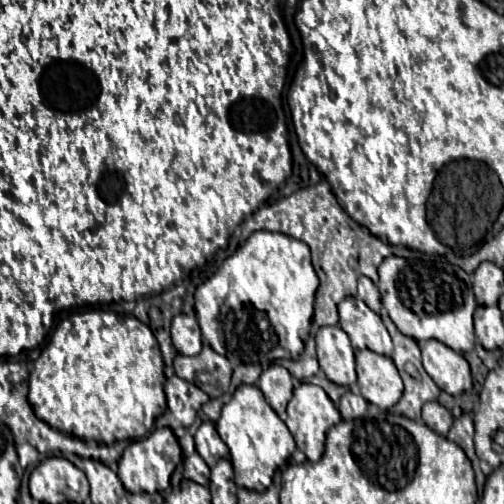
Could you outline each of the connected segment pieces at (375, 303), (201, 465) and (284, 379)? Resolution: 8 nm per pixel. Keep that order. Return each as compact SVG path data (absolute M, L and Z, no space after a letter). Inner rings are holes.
M365 276L359 278L359 294L357 294L357 298L361 298L373 312L379 314L379 310L381 310L379 290L377 290L377 286L375 286L369 278L365 278Z
M193 454L189 458L185 458L185 470L183 476L187 480L193 480L201 486L209 486L209 466L205 464L205 460L201 460L199 454Z
M271 363L259 378L259 388L265 394L265 400L269 402L269 406L277 412L277 416L281 420L287 420L285 406L291 400L291 392L293 392L291 374L283 366Z

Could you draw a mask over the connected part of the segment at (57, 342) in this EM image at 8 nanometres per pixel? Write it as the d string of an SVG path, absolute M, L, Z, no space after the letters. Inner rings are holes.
M93 310L93 312L79 312L79 314L71 314L69 318L65 318L57 330L51 336L51 342L45 346L45 350L41 352L41 356L35 362L35 370L31 370L29 374L29 402L33 406L33 412L39 420L47 422L51 428L69 434L69 436L77 436L83 440L97 440L103 444L113 444L115 440L135 440L147 433L153 427L155 420L166 410L167 401L165 392L163 392L163 382L165 382L165 374L163 374L163 356L159 350L159 344L153 336L153 332L149 330L147 324L143 324L141 320L137 320L135 316L121 316L117 312L103 312L103 310Z

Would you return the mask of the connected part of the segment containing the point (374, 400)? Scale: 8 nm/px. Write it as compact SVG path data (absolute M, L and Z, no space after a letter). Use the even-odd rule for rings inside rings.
M365 348L355 354L355 362L357 386L361 396L369 404L379 406L381 410L387 410L397 404L403 394L403 382L393 360Z

